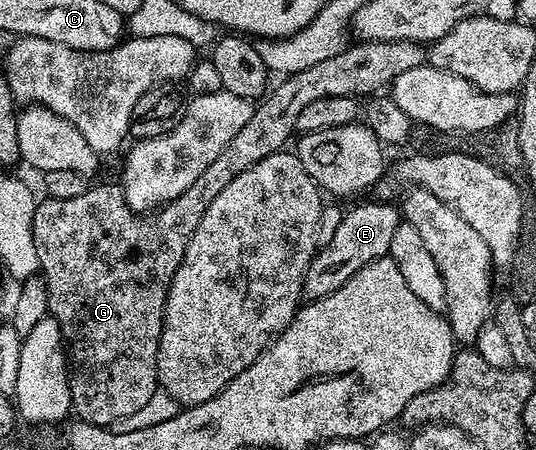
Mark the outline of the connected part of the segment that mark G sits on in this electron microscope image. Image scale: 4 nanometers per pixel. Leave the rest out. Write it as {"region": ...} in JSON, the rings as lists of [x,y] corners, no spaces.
{"region":[[[368,40],[365,42],[354,42],[347,46],[340,54],[336,54],[332,58],[324,58],[324,62],[316,62],[316,66],[308,66],[308,70],[300,70],[291,76],[283,76],[277,82],[278,85],[271,87],[266,95],[257,101],[252,118],[248,118],[248,123],[237,132],[236,138],[232,138],[232,142],[228,142],[228,146],[224,146],[224,150],[220,150],[220,158],[216,158],[216,162],[212,162],[212,166],[208,166],[208,170],[204,170],[204,174],[200,174],[200,178],[196,178],[196,182],[192,182],[192,186],[188,186],[188,190],[184,190],[184,194],[180,194],[180,198],[176,198],[172,202],[163,204],[161,208],[147,212],[133,212],[128,206],[125,196],[122,195],[121,183],[114,184],[98,184],[88,186],[84,190],[84,194],[80,194],[76,198],[64,198],[63,200],[52,200],[42,198],[34,205],[34,217],[32,218],[32,238],[36,246],[36,258],[40,275],[46,283],[48,290],[48,306],[50,307],[49,315],[53,316],[54,321],[60,326],[62,338],[66,345],[66,354],[68,357],[68,371],[70,373],[70,406],[73,415],[77,419],[95,424],[101,428],[110,428],[114,426],[118,420],[126,419],[129,415],[135,414],[142,406],[147,405],[148,400],[152,398],[154,392],[159,391],[158,383],[158,347],[160,346],[160,334],[162,333],[162,323],[164,322],[164,310],[166,309],[166,299],[168,298],[168,290],[172,286],[172,278],[176,274],[176,270],[182,264],[184,258],[184,250],[188,250],[188,242],[192,238],[192,234],[196,230],[196,226],[200,226],[200,218],[204,218],[204,210],[208,210],[208,206],[212,206],[212,201],[216,198],[216,194],[220,194],[220,190],[224,190],[224,186],[228,186],[228,182],[232,182],[232,178],[236,178],[236,174],[244,174],[244,170],[248,170],[252,166],[256,166],[256,162],[260,162],[264,158],[268,158],[272,153],[285,149],[286,144],[296,132],[296,118],[300,118],[300,113],[308,106],[308,102],[316,102],[319,98],[344,98],[352,96],[355,98],[373,97],[381,88],[389,89],[396,78],[400,78],[400,74],[405,74],[407,70],[412,70],[416,66],[427,63],[428,56],[424,51],[423,45],[413,44],[407,40],[400,42],[376,42]]]}

